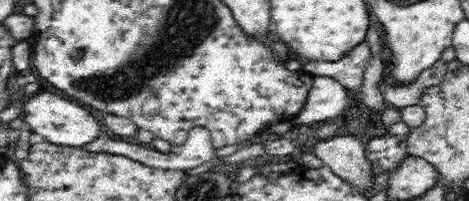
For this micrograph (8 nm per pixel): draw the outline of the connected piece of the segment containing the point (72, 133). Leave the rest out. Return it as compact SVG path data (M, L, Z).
M54 93L31 95L23 100L22 111L26 113L23 121L30 127L30 131L42 135L54 145L82 148L100 137L100 123L84 107Z

